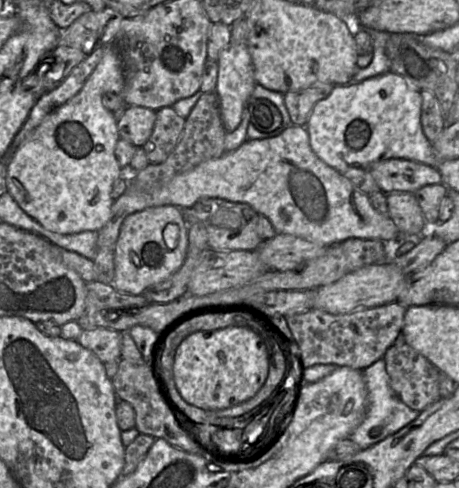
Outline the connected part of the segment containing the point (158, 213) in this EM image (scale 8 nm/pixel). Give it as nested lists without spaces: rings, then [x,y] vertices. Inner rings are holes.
[[[171,206],[150,207],[135,212],[123,221],[114,246],[114,288],[125,294],[142,295],[148,288],[167,280],[183,265],[188,249],[188,225],[183,210]],[[168,224],[178,228],[174,249],[169,249],[163,240],[163,230]]]

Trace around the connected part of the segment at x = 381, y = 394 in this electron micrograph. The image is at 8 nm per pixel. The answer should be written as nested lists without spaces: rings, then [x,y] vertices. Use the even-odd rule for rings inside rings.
[[[384,358],[378,359],[365,368],[362,375],[367,389],[367,412],[362,423],[349,436],[349,439],[354,441],[361,450],[367,449],[398,432],[414,421],[420,413],[404,404],[391,388]]]

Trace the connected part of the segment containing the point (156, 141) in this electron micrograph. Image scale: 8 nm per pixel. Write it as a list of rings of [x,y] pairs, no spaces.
[[[172,107],[156,111],[156,119],[151,136],[143,145],[150,164],[164,162],[176,147],[184,130],[185,119]]]

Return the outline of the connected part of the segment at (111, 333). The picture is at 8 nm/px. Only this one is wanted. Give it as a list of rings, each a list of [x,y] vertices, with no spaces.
[[[106,328],[83,330],[77,342],[92,351],[102,363],[121,359],[122,333]]]

